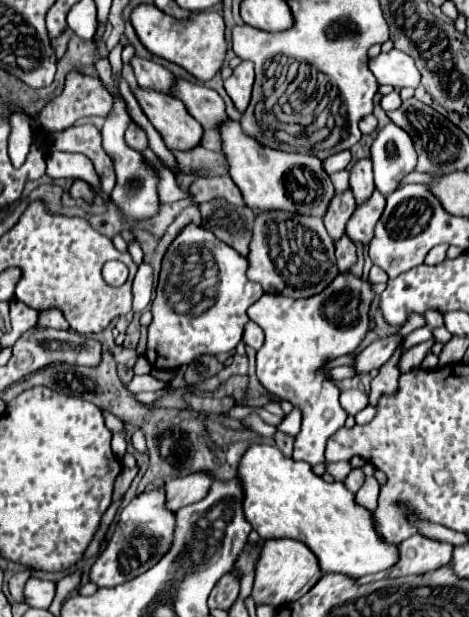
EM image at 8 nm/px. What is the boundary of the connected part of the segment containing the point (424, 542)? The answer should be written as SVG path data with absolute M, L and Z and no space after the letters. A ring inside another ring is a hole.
M416 534L398 544L398 564L394 564L394 570L390 570L388 576L398 578L408 574L424 574L440 568L452 560L452 548L452 544Z

